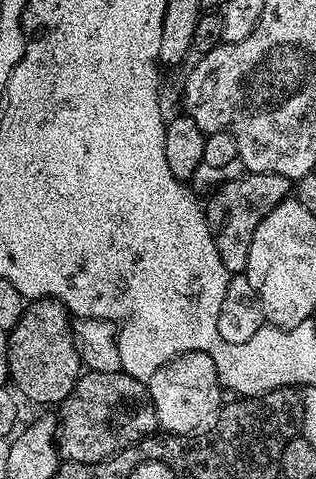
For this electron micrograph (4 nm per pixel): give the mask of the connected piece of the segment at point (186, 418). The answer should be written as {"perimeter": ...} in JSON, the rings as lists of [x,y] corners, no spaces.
{"perimeter":[[[206,352],[182,353],[158,368],[147,384],[159,426],[174,434],[190,436],[211,430],[222,416],[224,390],[215,361]]]}

